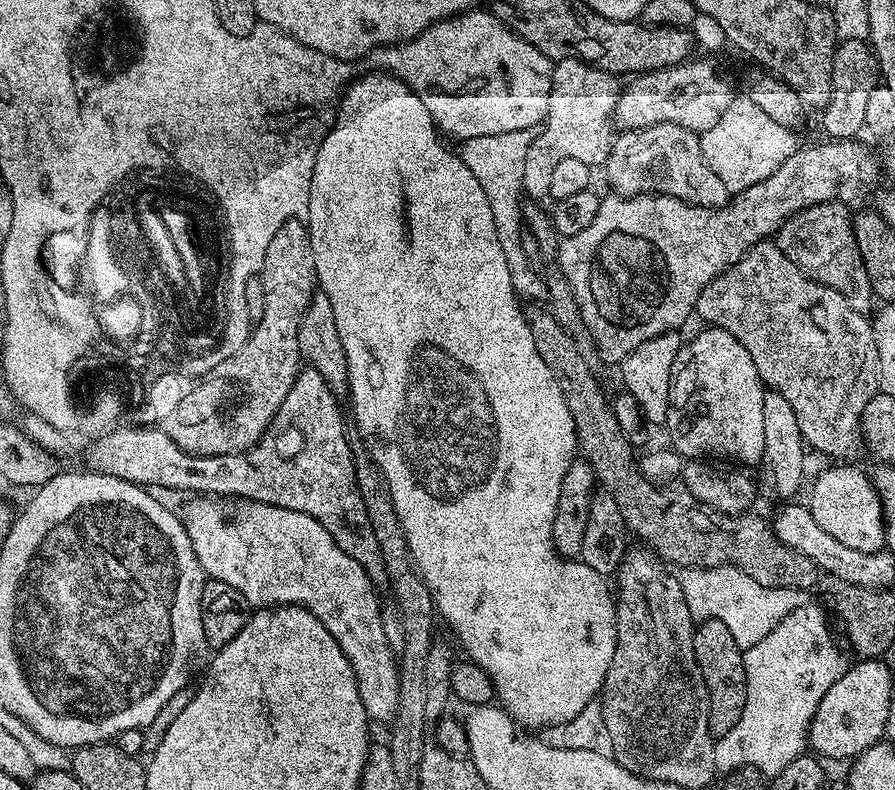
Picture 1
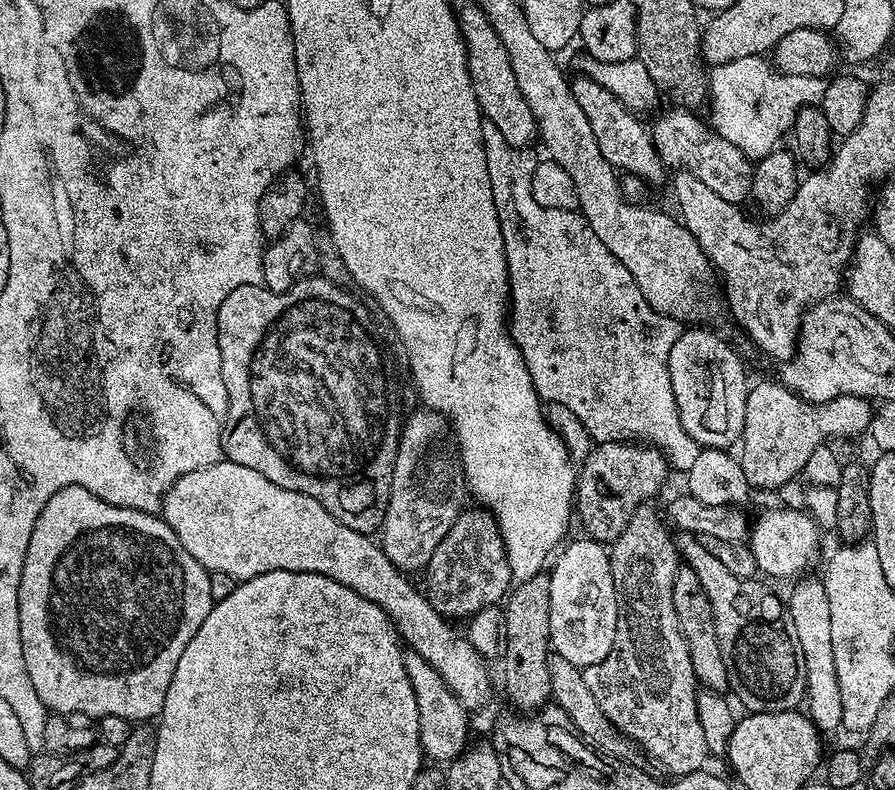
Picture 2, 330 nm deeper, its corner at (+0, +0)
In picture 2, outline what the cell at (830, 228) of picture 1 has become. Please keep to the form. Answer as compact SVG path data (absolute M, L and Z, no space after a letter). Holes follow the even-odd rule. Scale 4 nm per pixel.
M681 108L670 110L672 111L662 115L655 124L653 122L650 130L656 152L665 167L674 166L673 169L678 170L685 166L720 198L725 198L734 205L743 203L742 200L749 197L752 189L753 161L732 142L726 141L719 133L710 131L707 123L703 123L693 111Z

